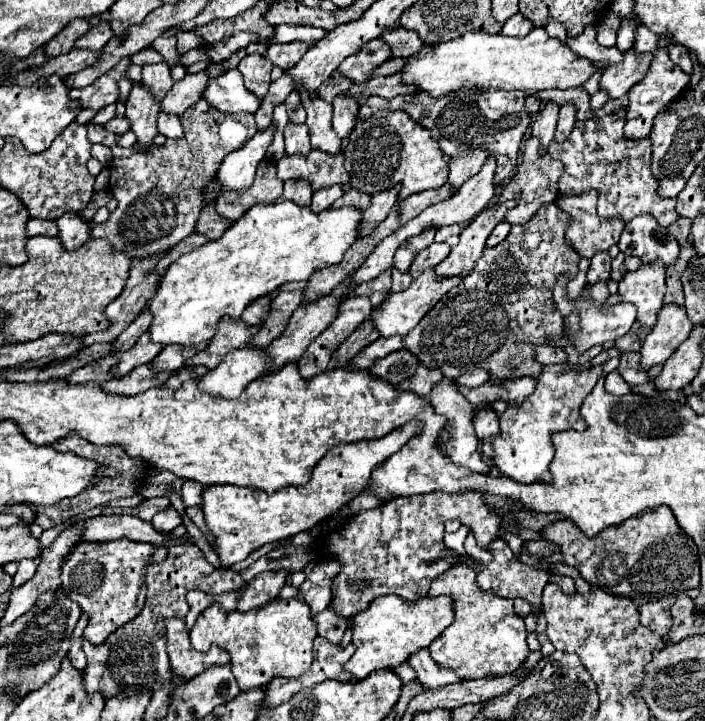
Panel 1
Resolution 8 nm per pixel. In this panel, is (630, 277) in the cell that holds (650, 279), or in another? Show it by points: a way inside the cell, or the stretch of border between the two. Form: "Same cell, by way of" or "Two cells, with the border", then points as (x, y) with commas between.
Same cell, by way of (640, 278)

